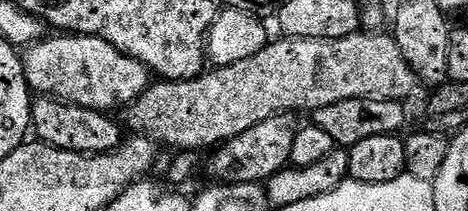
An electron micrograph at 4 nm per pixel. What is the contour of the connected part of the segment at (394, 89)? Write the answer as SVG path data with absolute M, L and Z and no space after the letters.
M357 34L337 40L273 39L258 54L253 54L242 62L234 62L234 66L213 67L194 80L153 83L144 95L127 105L127 127L132 127L133 133L146 136L153 142L169 144L176 148L174 150L212 150L280 113L312 114L317 108L334 106L334 102L346 102L350 98L407 101L407 96L418 88L418 79L402 56L402 50L398 50L395 36L364 35Z

